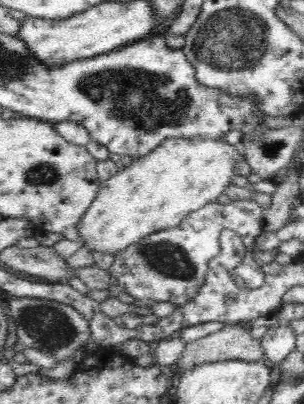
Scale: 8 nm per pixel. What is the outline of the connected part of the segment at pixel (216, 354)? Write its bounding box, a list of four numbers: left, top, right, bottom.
[178,325,274,372]

